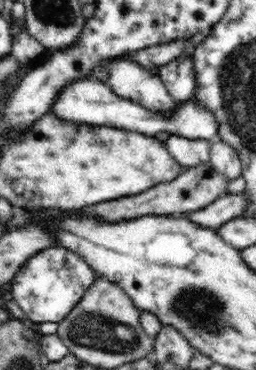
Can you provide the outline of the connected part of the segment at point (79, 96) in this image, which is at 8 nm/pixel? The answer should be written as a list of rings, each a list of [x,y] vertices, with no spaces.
[[[90,78],[74,80],[72,84],[68,84],[60,92],[56,102],[50,106],[50,110],[56,117],[70,121],[70,123],[106,125],[107,127],[139,132],[149,137],[154,137],[158,132],[168,132],[170,135],[183,136],[192,140],[206,139],[214,142],[218,134],[216,117],[212,115],[212,111],[208,111],[208,107],[204,107],[196,98],[177,101],[173,111],[154,113],[150,109],[144,108],[144,104],[141,105],[136,101],[116,95],[106,82],[94,81]]]

